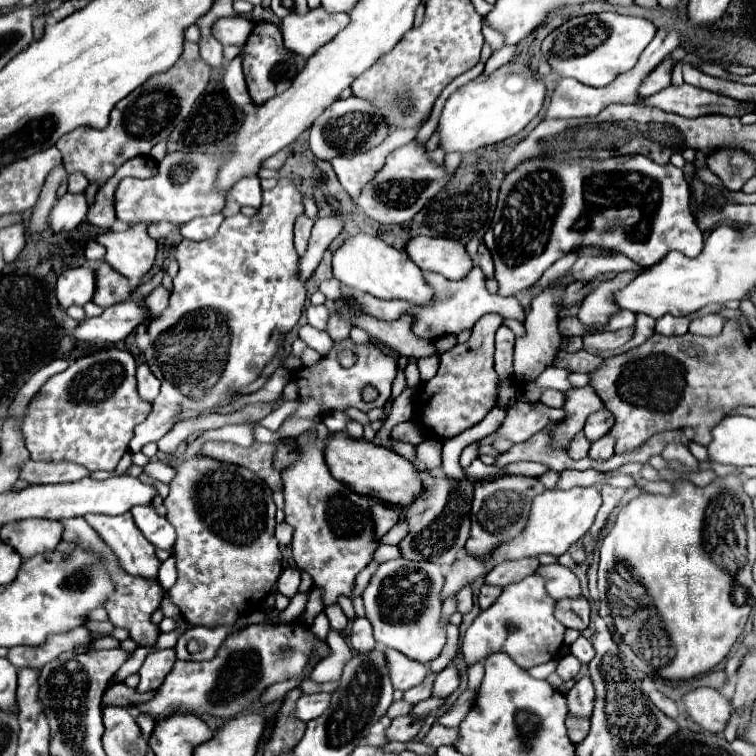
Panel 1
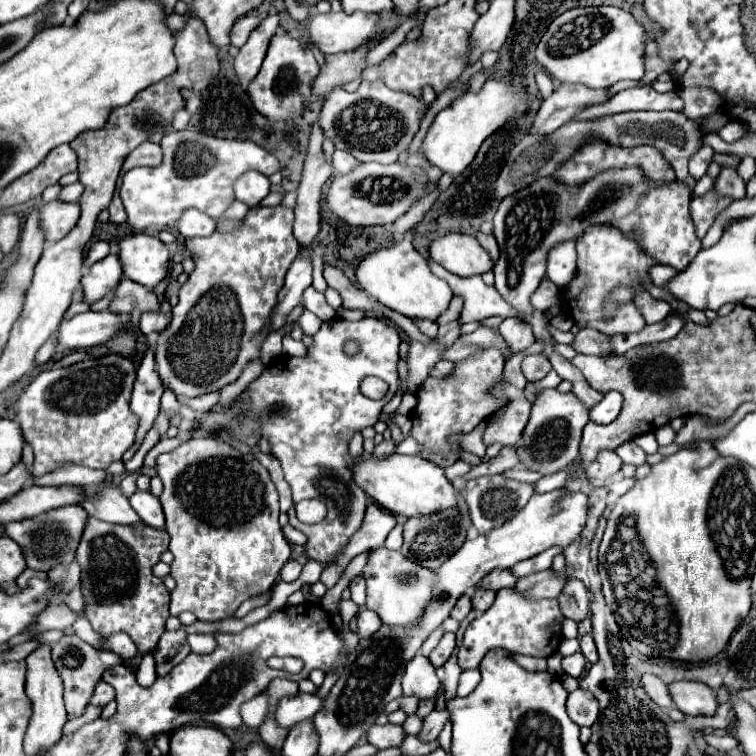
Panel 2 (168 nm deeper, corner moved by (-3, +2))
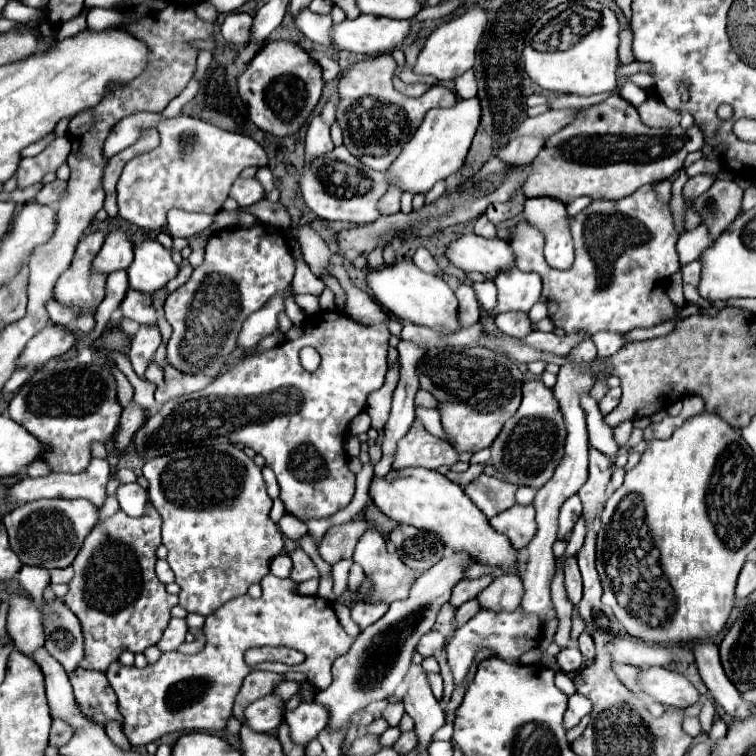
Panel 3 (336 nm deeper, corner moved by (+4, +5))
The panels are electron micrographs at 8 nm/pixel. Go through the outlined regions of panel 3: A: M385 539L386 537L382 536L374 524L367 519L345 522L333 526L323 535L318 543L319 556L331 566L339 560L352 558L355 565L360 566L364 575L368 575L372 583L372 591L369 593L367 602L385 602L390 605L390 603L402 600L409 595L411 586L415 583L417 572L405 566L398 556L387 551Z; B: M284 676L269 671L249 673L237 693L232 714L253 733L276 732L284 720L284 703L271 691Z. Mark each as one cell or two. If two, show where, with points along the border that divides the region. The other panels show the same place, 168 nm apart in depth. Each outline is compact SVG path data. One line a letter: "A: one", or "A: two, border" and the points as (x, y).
A: two, border (373, 527), (369, 527), (358, 538), (354, 545), (352, 557)
B: two, border (270, 691), (268, 694), (253, 701), (243, 711), (244, 722)

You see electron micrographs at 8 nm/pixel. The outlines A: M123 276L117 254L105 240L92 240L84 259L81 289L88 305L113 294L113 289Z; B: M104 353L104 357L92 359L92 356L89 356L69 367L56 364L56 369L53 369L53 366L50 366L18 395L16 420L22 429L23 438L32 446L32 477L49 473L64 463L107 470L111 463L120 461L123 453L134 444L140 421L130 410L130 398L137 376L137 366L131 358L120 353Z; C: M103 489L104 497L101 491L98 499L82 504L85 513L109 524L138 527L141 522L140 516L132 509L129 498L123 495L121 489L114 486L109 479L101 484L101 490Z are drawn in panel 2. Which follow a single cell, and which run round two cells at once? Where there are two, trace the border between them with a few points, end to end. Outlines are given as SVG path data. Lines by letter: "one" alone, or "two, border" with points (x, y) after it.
A: two, border (113, 252), (98, 260), (84, 267)
B: one
C: one

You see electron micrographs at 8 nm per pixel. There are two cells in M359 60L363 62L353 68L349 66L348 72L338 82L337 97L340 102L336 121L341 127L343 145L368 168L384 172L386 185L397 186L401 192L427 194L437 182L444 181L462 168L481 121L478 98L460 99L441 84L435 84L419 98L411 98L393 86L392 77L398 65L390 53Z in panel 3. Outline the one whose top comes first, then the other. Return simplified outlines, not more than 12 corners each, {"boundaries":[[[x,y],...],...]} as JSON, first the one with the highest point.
{"boundaries":[[[390,53],[338,82],[345,148],[386,173],[427,112],[459,97],[393,86]],[[476,97],[429,110],[386,185],[427,194],[462,168]]]}

